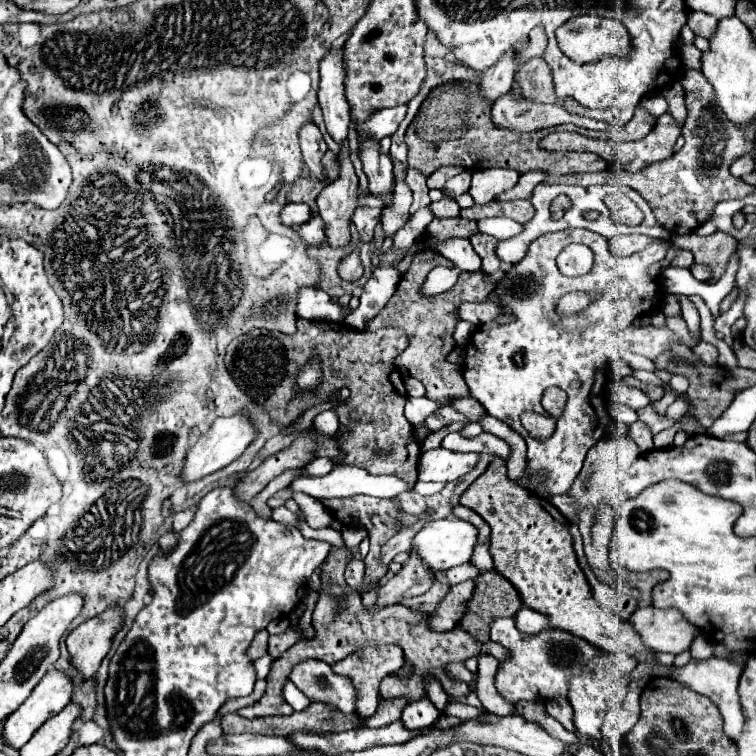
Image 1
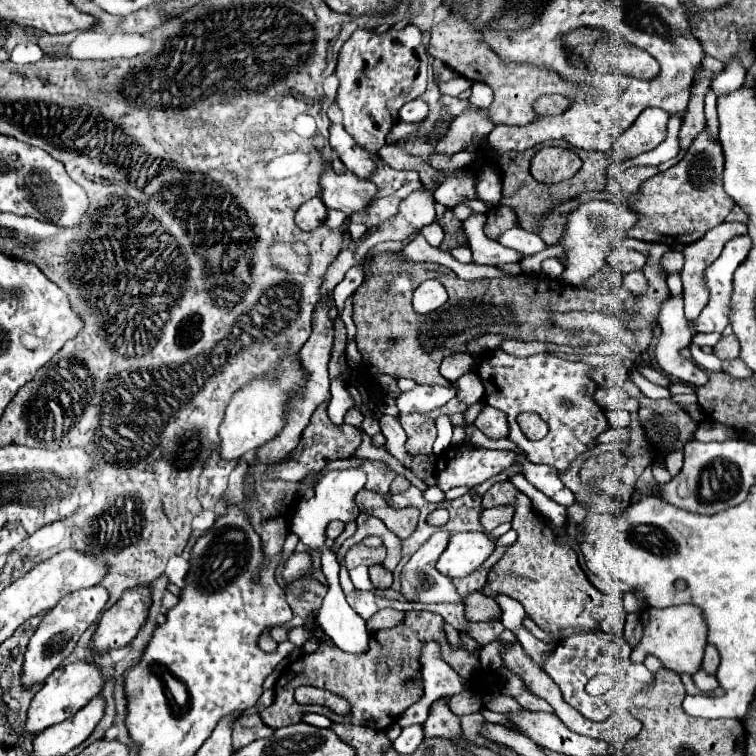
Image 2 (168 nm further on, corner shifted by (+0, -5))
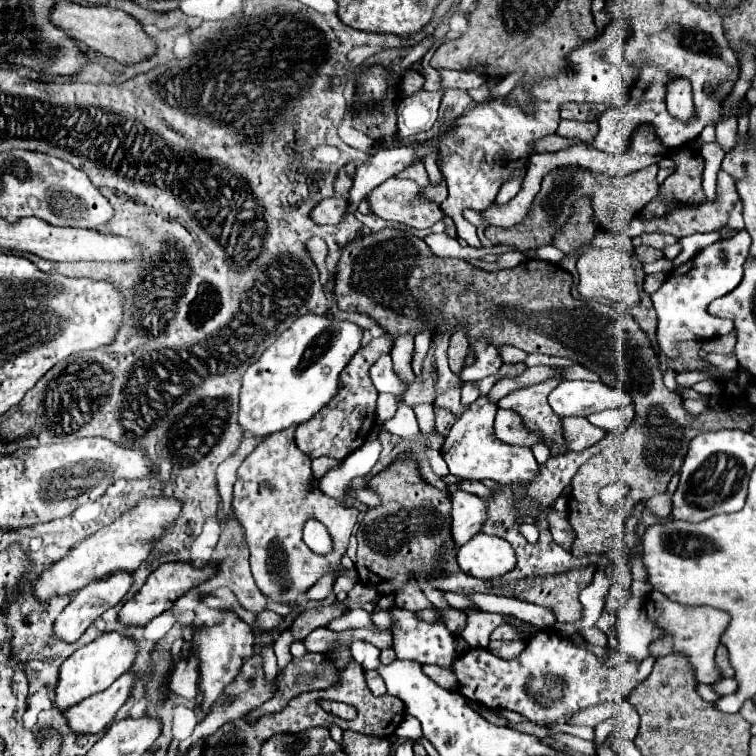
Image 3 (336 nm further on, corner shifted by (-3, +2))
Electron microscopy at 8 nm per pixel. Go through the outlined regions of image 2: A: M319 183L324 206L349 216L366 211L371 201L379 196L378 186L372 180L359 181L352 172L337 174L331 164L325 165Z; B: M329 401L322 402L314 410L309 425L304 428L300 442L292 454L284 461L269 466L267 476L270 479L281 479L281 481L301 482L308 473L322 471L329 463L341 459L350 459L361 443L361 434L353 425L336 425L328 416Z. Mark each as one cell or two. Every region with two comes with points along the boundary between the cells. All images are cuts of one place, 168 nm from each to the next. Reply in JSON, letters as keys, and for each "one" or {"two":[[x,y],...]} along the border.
{"A":"one","B":"one"}

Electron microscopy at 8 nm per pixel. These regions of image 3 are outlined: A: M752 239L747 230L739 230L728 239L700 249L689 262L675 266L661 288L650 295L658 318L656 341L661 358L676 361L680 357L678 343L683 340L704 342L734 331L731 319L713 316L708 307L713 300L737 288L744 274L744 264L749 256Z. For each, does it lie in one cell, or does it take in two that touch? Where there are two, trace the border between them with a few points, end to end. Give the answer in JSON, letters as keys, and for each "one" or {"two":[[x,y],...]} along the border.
{"A":"one"}

